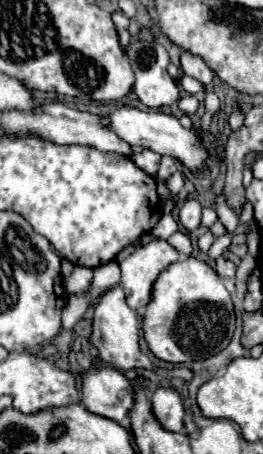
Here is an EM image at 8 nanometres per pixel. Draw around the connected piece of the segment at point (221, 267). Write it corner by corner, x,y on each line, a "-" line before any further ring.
220,255
220,259
216,259
216,271
220,277
234,277
236,273
236,265
230,261
230,259
224,259

